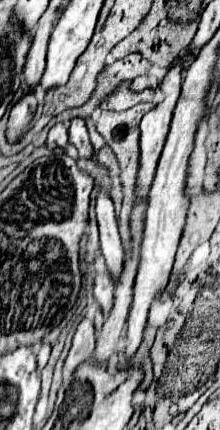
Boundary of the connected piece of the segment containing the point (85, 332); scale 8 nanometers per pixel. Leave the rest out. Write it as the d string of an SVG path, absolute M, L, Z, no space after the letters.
M84 318L78 324L78 330L74 334L74 340L72 340L70 354L68 354L66 362L64 362L64 378L70 378L70 374L74 374L74 370L92 356L94 342L96 342L94 326L92 326L92 322L88 318Z

